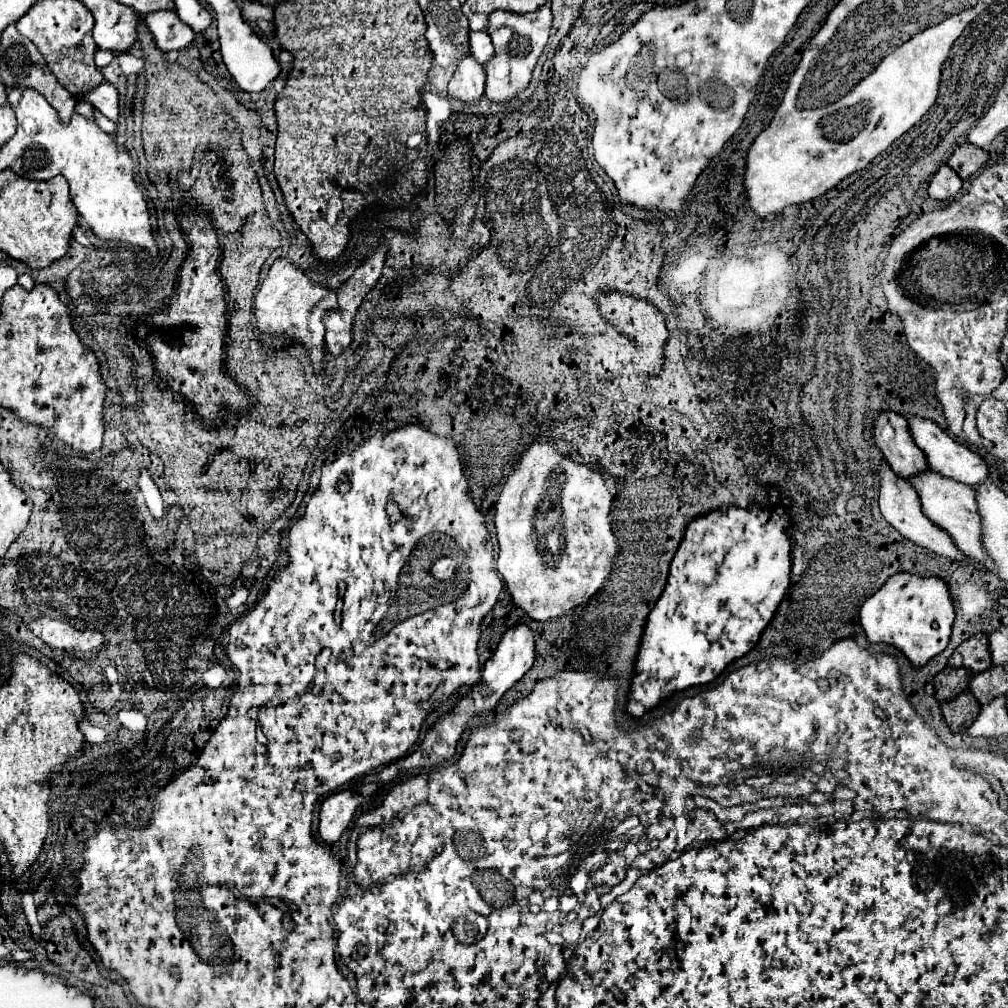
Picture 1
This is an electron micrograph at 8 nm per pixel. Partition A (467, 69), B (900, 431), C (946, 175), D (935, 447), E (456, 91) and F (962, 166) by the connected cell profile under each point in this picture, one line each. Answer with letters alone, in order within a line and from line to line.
A E
B
C
D
F

